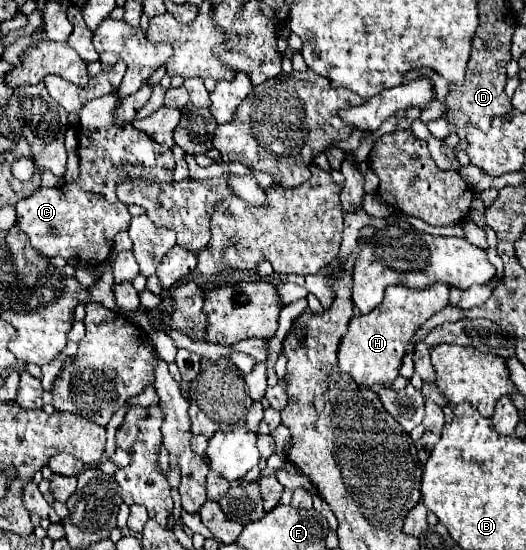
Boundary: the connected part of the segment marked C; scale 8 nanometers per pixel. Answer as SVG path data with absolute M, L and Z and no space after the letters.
M112 93L104 97L96 97L84 105L80 111L80 133L78 135L78 155L80 155L80 177L74 183L60 183L54 189L38 189L32 197L16 203L18 213L18 225L20 229L30 237L32 247L48 257L64 257L64 259L82 259L86 265L96 265L108 261L114 249L114 235L122 229L128 229L130 225L130 213L124 203L116 197L116 183L120 183L122 177L132 179L146 179L146 181L162 181L172 183L174 181L174 157L168 155L168 147L152 141L146 133L140 133L132 125L116 127L112 123L114 119L114 107L120 99L116 99Z

